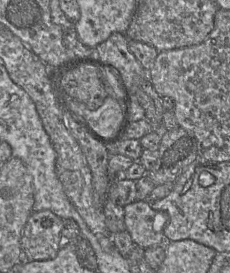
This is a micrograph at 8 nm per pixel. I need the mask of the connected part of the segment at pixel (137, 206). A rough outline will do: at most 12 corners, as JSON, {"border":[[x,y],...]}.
{"border":[[147,200],[123,208],[126,230],[147,249],[166,243],[168,215]]}

